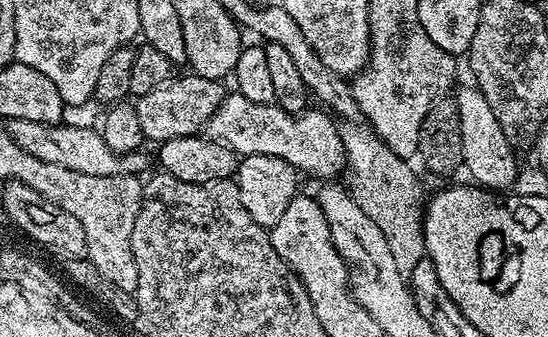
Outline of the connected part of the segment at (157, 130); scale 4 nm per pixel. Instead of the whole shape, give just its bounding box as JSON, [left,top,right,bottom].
[134,73,224,144]

